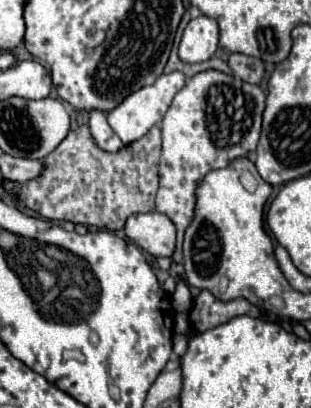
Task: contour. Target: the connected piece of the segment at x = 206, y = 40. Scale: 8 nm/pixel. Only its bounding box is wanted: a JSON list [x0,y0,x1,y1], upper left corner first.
[179,16,219,62]

